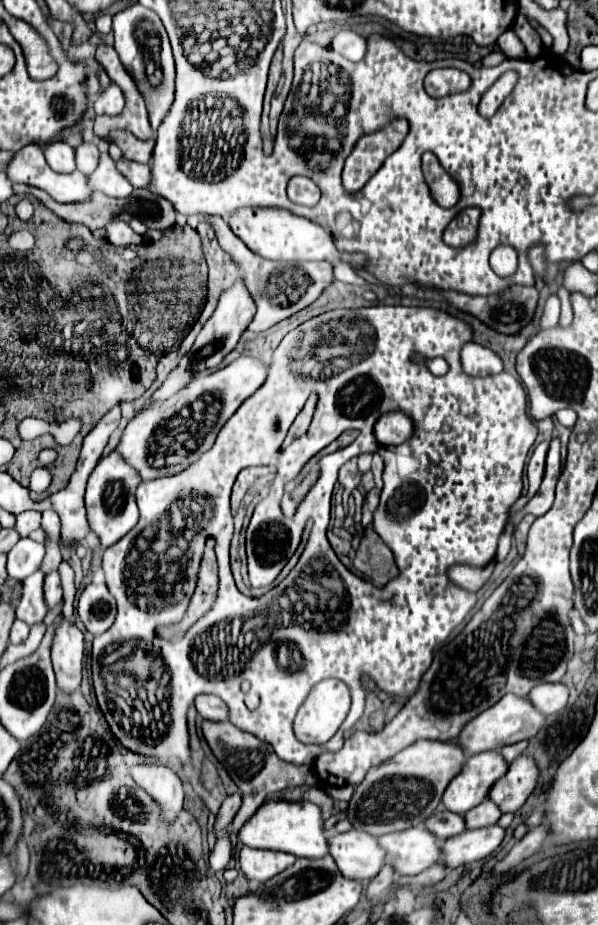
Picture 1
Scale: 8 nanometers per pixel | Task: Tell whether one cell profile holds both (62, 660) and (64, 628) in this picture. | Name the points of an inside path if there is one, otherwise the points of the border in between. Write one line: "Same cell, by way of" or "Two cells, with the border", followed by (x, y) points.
Same cell, by way of (63, 645)

